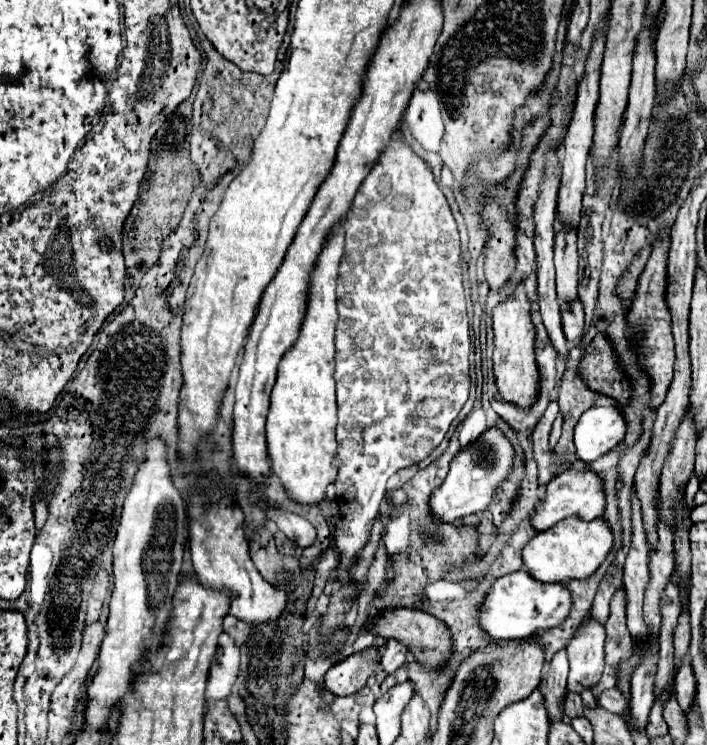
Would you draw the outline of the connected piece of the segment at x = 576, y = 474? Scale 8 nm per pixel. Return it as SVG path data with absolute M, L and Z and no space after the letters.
M573 468L573 472L563 472L561 476L553 478L547 484L545 490L545 498L541 500L541 504L535 508L535 514L531 516L531 526L537 532L549 530L553 524L557 524L559 520L571 518L571 516L579 516L581 520L595 520L601 516L603 508L605 508L605 494L603 494L603 486L599 484L601 480L597 480L597 476L593 476L593 472L577 470Z

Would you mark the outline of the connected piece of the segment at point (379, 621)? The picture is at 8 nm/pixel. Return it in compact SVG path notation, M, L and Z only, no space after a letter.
M391 608L391 610L383 610L379 616L369 616L369 620L365 622L367 630L373 634L373 636L381 636L381 638L395 638L395 640L401 640L401 644L405 644L413 654L415 658L429 670L437 670L437 668L443 668L445 666L445 660L447 656L451 654L453 650L453 644L451 644L451 634L449 634L449 628L433 618L431 614L423 612L423 610L413 610L413 608Z

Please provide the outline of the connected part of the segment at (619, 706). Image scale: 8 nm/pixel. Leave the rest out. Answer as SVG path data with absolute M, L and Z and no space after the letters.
M611 688L611 690L603 690L597 698L599 706L603 706L605 710L609 712L617 712L621 714L625 710L625 698L621 696L621 692L617 692L617 688Z

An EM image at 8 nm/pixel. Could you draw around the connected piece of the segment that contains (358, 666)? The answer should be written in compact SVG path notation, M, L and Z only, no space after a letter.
M367 648L331 666L331 670L323 676L323 686L335 696L355 694L365 686L367 678L377 670L377 666L379 666L379 650Z

